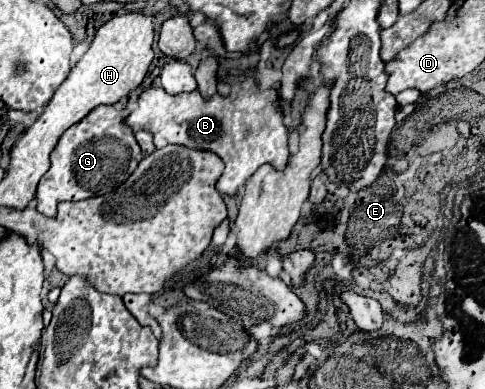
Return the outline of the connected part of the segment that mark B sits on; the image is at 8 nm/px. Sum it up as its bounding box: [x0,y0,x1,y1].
[125,85,289,195]

